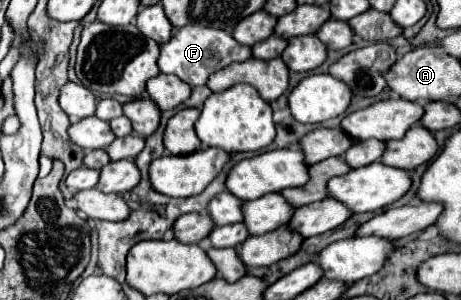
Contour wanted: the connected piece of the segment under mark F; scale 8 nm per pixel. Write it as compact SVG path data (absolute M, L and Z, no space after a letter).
M185 26L185 28L179 28L171 36L171 40L161 46L159 70L163 74L175 74L191 86L205 86L207 78L213 72L229 66L231 62L243 62L249 58L251 58L251 48L237 44L237 40L229 32L221 32L219 28Z

